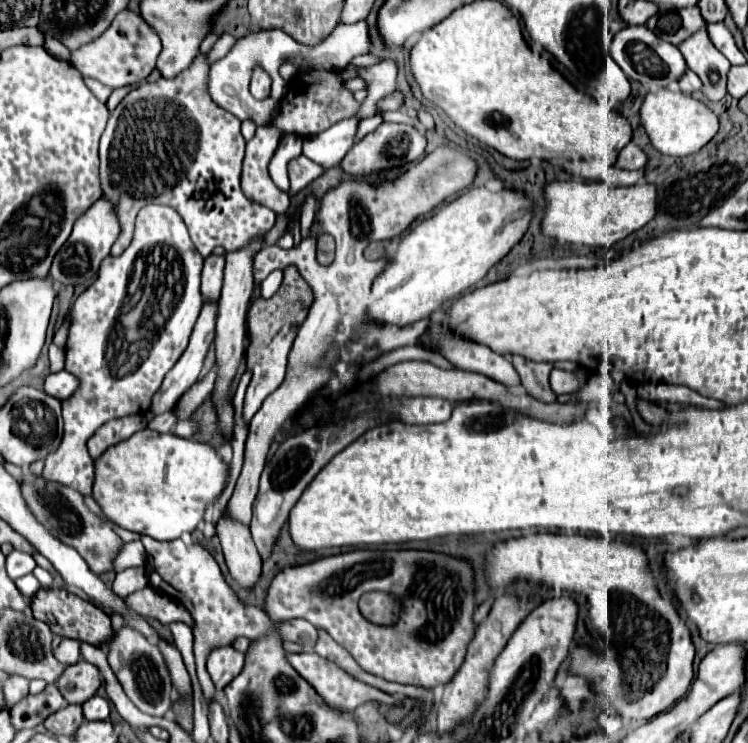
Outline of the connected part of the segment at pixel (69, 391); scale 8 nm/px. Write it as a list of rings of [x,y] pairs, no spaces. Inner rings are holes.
[[[61,370],[57,374],[49,374],[45,378],[45,386],[43,386],[43,390],[47,394],[51,394],[53,398],[57,398],[57,400],[71,398],[77,388],[79,388],[79,380],[73,374],[65,372],[65,370]]]

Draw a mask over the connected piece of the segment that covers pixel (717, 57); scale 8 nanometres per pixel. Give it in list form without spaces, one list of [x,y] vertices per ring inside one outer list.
[[[701,30],[701,34],[695,34],[693,38],[687,38],[679,46],[679,50],[687,62],[687,68],[701,78],[703,96],[709,102],[723,100],[723,96],[727,94],[725,82],[727,82],[727,70],[731,68],[731,64],[709,42],[709,36],[705,34],[705,30]]]

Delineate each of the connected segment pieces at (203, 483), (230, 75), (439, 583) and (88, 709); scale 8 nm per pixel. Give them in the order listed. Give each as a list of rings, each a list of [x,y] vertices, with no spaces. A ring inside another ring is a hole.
[[[141,430],[133,438],[119,442],[117,448],[107,450],[97,462],[97,478],[93,484],[93,498],[101,506],[101,512],[117,526],[137,532],[141,536],[151,536],[155,540],[175,540],[183,532],[191,534],[203,522],[207,506],[215,502],[223,488],[227,488],[231,468],[219,456],[219,452],[205,442],[179,438],[175,434],[159,434],[153,430]]]
[[[361,20],[357,24],[339,24],[325,40],[321,40],[315,46],[299,44],[289,34],[281,30],[261,30],[257,34],[249,34],[245,38],[239,38],[235,46],[227,52],[225,58],[217,60],[209,70],[209,96],[215,104],[243,120],[253,120],[257,126],[270,123],[278,113],[281,96],[287,93],[287,83],[279,74],[279,68],[283,61],[288,60],[295,66],[297,72],[309,72],[309,70],[341,70],[345,68],[351,58],[365,54],[369,48],[369,36],[367,36],[367,24]],[[260,66],[272,78],[272,85],[276,86],[276,94],[265,100],[255,100],[249,92],[249,80],[253,70]]]
[[[355,550],[339,556],[327,556],[309,566],[295,566],[277,574],[271,582],[265,612],[273,620],[305,618],[315,628],[325,630],[339,646],[343,646],[355,662],[369,674],[381,676],[399,684],[439,686],[445,684],[459,670],[467,644],[473,638],[473,572],[467,562],[455,560],[445,554],[419,552],[419,550]],[[365,592],[387,592],[397,596],[401,616],[397,624],[377,626],[369,622],[359,610],[359,598]]]
[[[93,696],[83,704],[83,714],[87,720],[107,720],[111,712],[111,704],[103,696]]]

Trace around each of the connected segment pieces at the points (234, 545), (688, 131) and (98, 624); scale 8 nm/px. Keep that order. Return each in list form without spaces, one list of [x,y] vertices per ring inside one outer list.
[[[219,520],[217,536],[233,580],[243,590],[253,590],[261,578],[261,558],[253,546],[249,526],[231,526],[231,522]]]
[[[671,90],[649,92],[641,104],[639,116],[653,148],[667,156],[689,156],[701,150],[719,128],[717,116],[703,102]]]
[[[41,588],[35,598],[33,598],[33,616],[37,620],[43,620],[49,624],[53,634],[59,634],[63,638],[75,638],[81,642],[89,642],[93,646],[103,646],[113,638],[113,626],[111,626],[111,618],[93,602],[79,598],[77,594],[69,594],[65,588],[51,588],[45,590]]]

